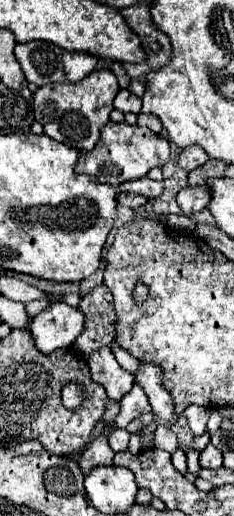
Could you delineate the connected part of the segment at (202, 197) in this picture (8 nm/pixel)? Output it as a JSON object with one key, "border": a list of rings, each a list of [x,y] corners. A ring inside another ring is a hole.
{"border":[[[205,185],[187,187],[177,195],[177,203],[179,203],[181,211],[185,215],[193,215],[193,217],[207,205],[207,201],[209,201],[209,193],[207,193]]]}

